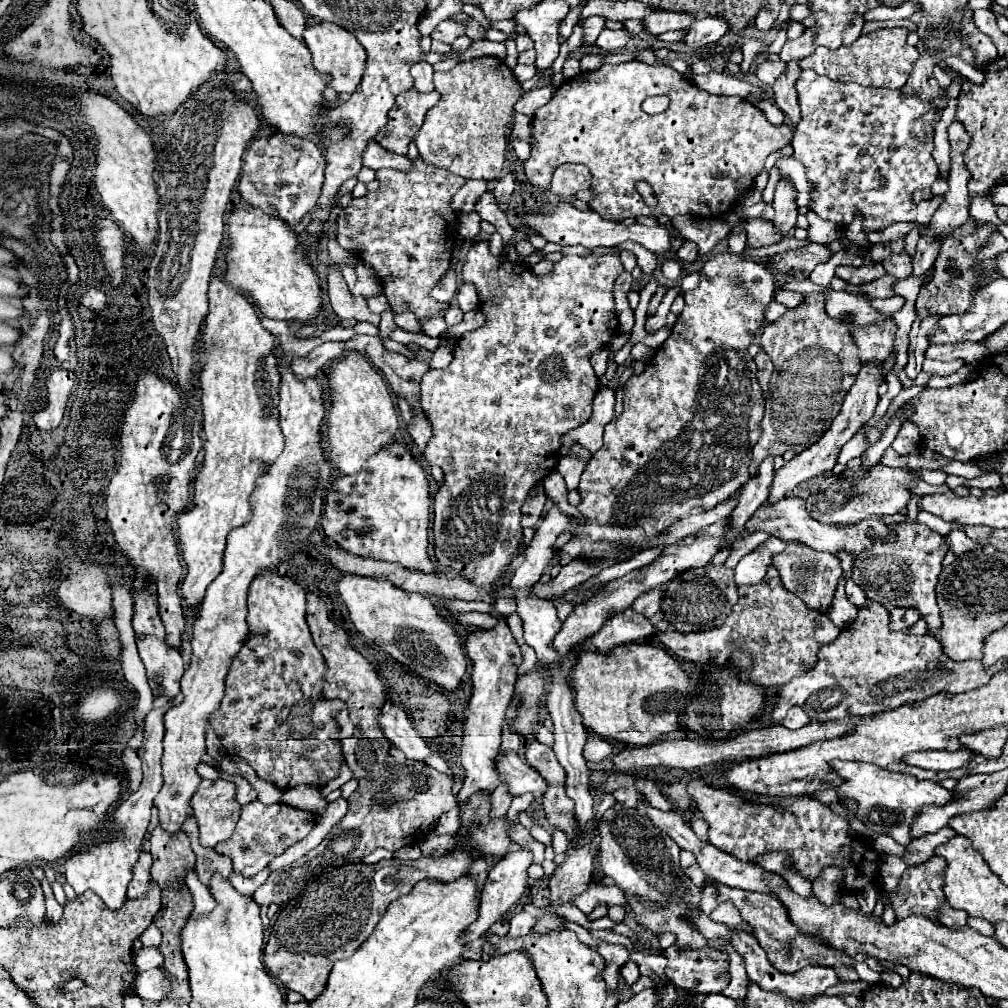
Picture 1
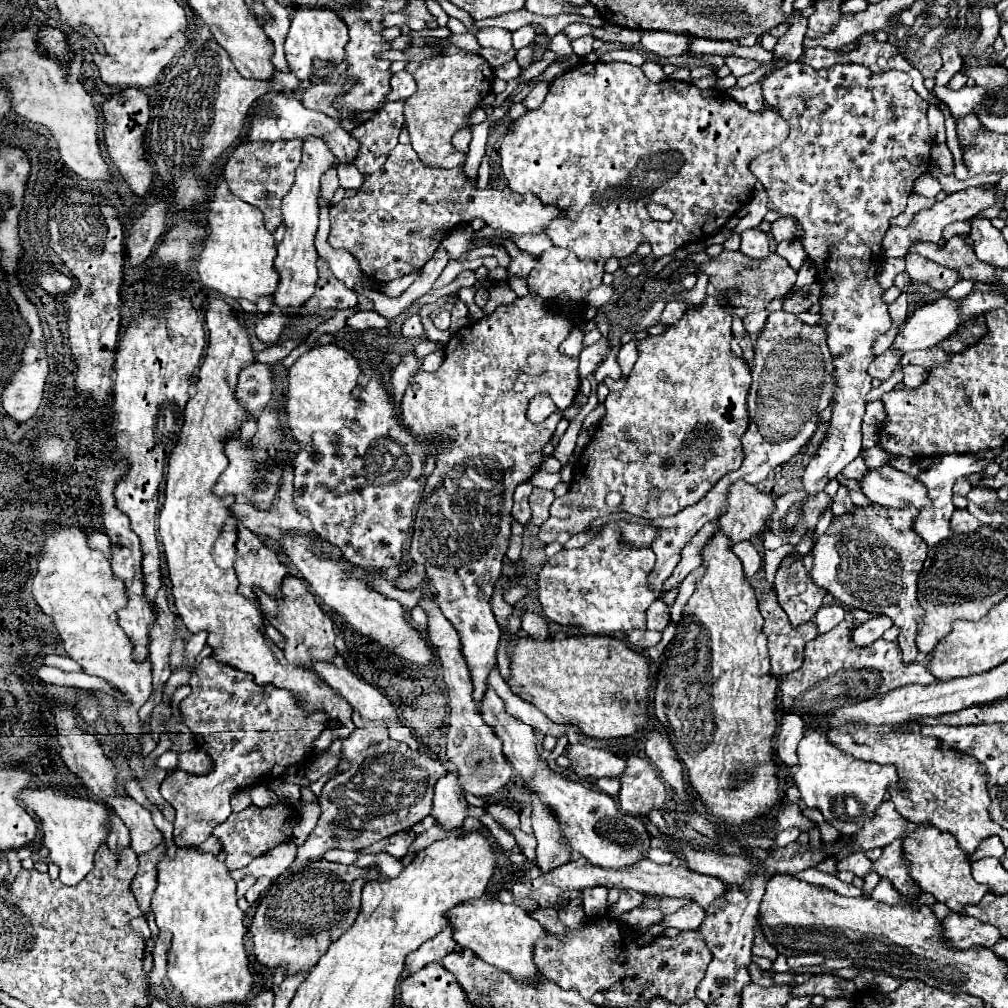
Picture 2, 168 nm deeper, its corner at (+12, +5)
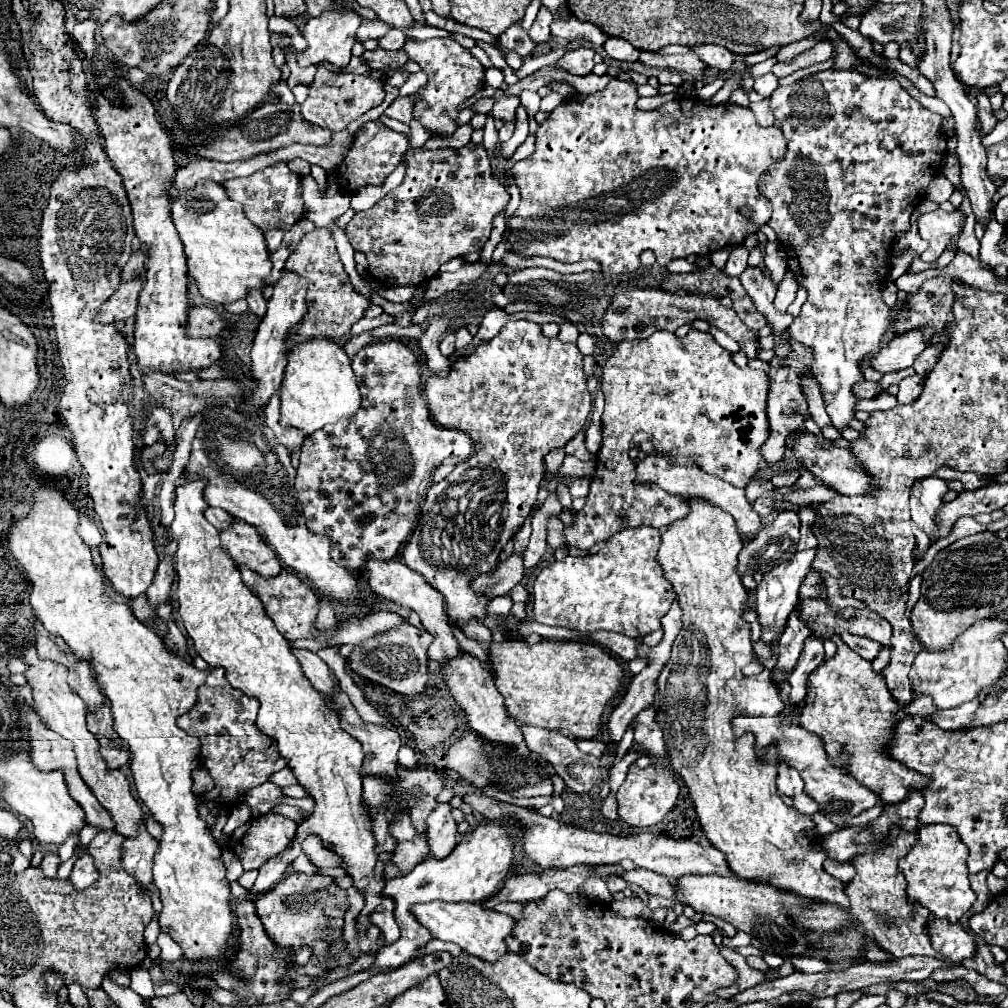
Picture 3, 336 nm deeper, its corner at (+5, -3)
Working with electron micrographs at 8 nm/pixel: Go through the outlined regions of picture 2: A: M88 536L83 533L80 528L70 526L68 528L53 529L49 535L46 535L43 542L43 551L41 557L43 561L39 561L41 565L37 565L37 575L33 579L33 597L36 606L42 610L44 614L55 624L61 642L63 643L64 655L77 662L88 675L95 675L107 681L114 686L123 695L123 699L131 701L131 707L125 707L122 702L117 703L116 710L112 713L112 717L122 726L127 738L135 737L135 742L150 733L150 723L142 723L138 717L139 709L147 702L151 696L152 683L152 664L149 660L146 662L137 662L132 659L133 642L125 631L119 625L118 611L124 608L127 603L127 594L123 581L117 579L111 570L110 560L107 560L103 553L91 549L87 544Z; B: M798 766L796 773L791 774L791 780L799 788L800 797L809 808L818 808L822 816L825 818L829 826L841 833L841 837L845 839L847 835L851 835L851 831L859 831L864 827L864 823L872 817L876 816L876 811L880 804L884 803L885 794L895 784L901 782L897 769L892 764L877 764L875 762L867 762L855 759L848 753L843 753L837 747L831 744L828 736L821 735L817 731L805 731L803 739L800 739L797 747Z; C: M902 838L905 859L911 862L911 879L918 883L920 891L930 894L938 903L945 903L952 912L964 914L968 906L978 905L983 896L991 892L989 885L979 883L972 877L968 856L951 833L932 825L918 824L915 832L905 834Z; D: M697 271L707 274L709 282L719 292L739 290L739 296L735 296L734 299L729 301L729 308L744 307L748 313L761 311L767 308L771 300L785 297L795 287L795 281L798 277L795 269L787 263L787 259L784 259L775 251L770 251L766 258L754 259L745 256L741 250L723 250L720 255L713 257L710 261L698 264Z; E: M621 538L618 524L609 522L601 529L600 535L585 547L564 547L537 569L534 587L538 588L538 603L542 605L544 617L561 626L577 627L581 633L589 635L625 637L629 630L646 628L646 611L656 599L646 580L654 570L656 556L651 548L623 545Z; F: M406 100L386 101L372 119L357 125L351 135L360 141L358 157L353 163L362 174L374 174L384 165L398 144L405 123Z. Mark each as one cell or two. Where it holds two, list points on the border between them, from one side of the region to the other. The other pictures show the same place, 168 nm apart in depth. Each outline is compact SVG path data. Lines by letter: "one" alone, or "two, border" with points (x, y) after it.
A: one
B: one
C: one
D: one
E: one
F: one

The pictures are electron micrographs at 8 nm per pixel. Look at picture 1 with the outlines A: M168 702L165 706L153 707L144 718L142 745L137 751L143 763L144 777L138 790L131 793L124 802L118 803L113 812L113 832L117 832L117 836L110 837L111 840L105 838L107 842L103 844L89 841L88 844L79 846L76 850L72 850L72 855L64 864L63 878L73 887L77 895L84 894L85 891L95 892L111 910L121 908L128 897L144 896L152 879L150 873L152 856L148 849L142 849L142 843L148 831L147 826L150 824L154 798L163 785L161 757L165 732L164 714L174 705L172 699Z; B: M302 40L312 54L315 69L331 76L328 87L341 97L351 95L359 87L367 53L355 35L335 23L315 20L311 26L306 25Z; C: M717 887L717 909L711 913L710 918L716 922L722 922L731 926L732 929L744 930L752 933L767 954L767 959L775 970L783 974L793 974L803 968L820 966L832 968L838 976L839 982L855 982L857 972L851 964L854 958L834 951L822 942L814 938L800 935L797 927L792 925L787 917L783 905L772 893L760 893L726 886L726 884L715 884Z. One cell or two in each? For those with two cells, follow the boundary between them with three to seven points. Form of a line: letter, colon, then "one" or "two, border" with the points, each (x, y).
A: two, border (141, 848), (138, 857), (132, 865), (132, 875), (126, 885), (127, 897)
B: one
C: two, border (718, 904), (730, 902), (752, 932)

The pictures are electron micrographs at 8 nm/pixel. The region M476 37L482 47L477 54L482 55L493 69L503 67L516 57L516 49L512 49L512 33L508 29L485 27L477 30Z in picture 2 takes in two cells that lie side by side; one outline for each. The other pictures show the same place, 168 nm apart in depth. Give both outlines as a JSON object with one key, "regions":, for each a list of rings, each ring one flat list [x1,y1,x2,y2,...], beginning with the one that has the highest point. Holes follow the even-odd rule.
{"regions":[[[485,27,476,32,476,39,482,48,493,48,501,52,512,49,512,33,500,27]],[[481,48,477,54,482,55,489,63,489,66,495,69,513,61,513,58,516,57,516,49,510,49,509,52,501,52,493,48]]]}

